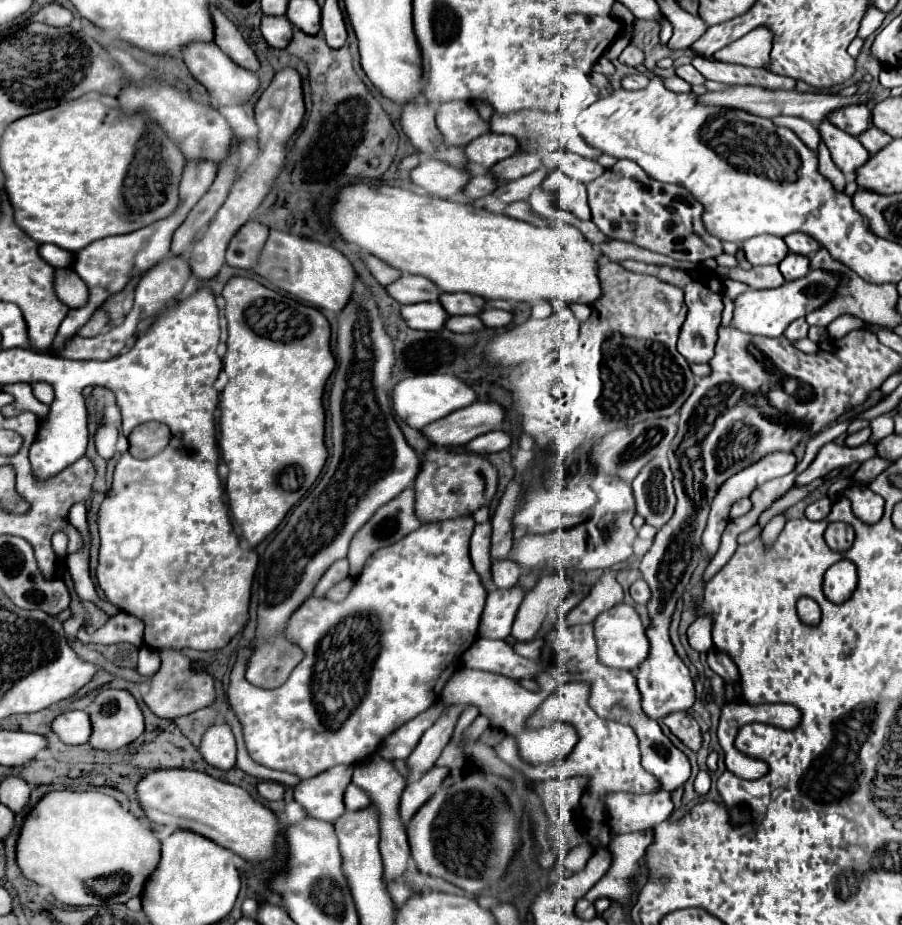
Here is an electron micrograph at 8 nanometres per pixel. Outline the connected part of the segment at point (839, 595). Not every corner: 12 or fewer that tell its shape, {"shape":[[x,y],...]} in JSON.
{"shape":[[842,559],[826,571],[824,593],[842,603],[858,583],[856,565]]}

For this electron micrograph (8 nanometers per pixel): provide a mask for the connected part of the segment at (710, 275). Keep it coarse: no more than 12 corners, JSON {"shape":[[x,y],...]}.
{"shape":[[622,261],[684,291],[688,317],[678,353],[688,363],[714,355],[724,283],[712,269],[690,271]]}

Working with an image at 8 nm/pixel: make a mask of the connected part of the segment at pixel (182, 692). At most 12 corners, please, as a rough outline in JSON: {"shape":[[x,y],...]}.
{"shape":[[176,649],[144,703],[162,719],[178,719],[214,701],[214,679]]}

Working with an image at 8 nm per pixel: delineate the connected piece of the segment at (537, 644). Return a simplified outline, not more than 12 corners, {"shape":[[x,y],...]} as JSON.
{"shape":[[544,641],[516,643],[514,649],[522,657],[538,659]]}

